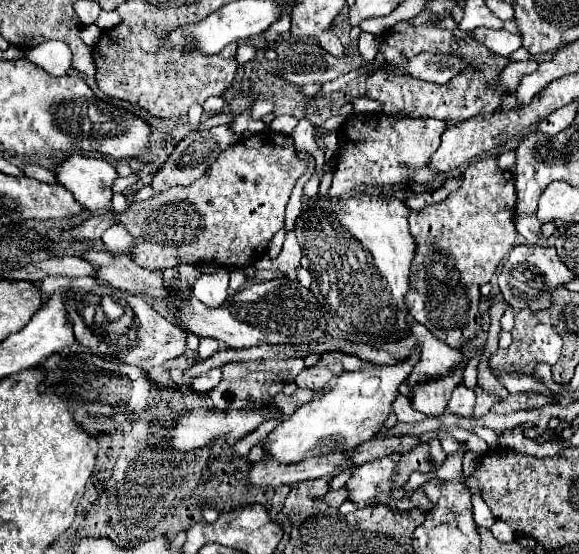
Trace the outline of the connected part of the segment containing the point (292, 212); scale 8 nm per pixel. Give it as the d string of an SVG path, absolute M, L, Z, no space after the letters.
M300 153L304 159L308 159L310 161L310 167L308 167L308 171L304 173L304 177L300 177L296 183L296 187L294 187L294 193L291 195L291 199L288 202L286 212L285 212L285 227L286 233L290 231L290 227L294 227L295 220L300 215L300 211L302 209L302 187L304 187L304 183L308 181L308 177L312 175L312 171L314 171L314 159L310 157L310 155L306 155L306 153Z

